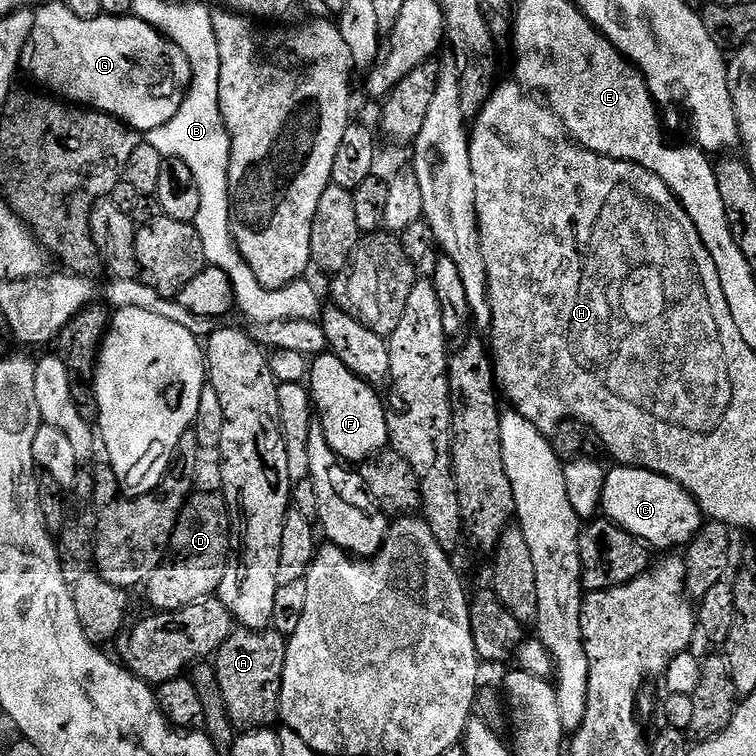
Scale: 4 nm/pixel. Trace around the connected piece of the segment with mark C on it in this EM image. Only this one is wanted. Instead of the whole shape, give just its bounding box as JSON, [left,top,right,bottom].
[602,466,706,550]

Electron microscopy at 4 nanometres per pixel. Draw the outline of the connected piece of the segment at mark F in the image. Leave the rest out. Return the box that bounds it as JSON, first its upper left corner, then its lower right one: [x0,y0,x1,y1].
[306,350,390,466]

